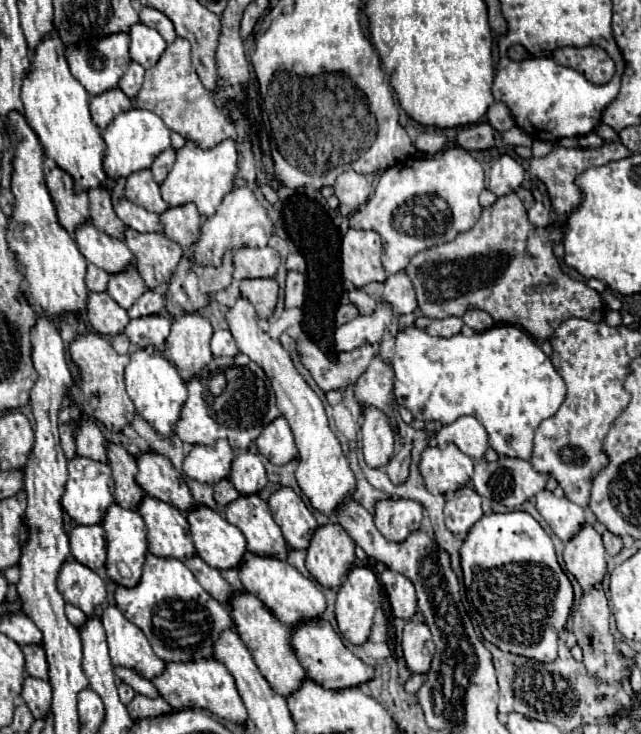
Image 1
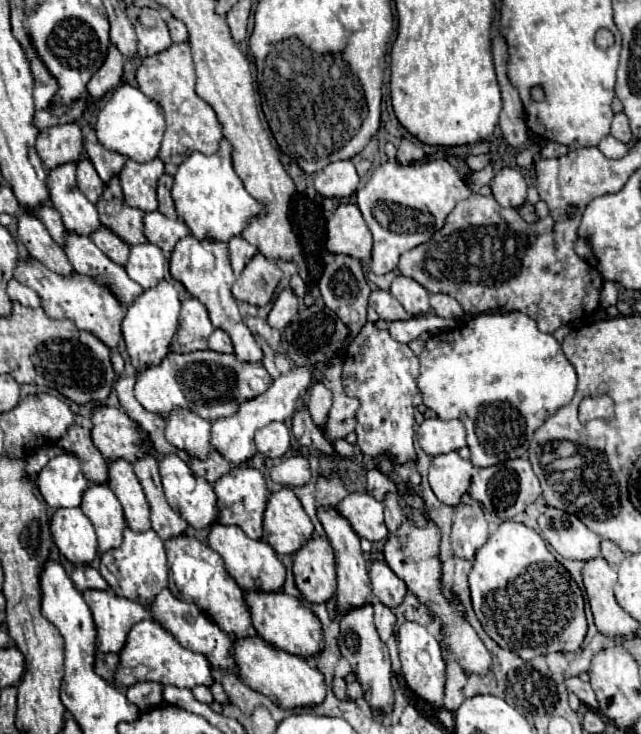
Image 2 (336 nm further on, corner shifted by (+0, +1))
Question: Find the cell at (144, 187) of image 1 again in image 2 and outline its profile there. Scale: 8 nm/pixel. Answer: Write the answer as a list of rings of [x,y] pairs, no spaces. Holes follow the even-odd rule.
[[[158,158],[146,164],[126,160],[122,172],[118,174],[126,204],[130,204],[132,208],[140,208],[144,212],[156,210],[158,208],[156,184],[162,174],[164,174],[164,164]]]

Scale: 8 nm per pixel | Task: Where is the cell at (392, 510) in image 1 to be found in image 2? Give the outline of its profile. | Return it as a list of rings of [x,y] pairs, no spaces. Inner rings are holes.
[[[348,494],[336,510],[350,522],[352,530],[370,542],[384,540],[388,536],[388,528],[384,524],[382,502],[372,498],[370,494]]]

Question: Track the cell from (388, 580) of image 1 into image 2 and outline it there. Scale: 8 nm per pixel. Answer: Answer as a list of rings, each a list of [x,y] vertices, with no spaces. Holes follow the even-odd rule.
[[[376,560],[370,568],[370,582],[374,596],[388,608],[402,604],[406,596],[406,584],[400,580],[384,560]]]

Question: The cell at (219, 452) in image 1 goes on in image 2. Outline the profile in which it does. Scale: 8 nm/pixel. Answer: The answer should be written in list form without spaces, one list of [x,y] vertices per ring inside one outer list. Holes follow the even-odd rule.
[[[176,408],[166,420],[166,440],[194,458],[206,458],[212,450],[210,422],[188,408]]]

